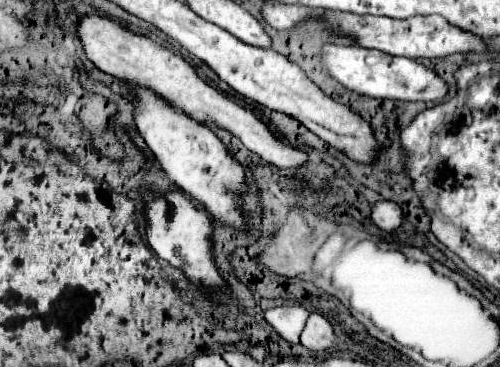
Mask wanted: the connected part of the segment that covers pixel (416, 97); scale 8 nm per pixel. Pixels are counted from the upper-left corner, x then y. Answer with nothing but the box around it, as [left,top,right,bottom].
[322,45,448,101]

